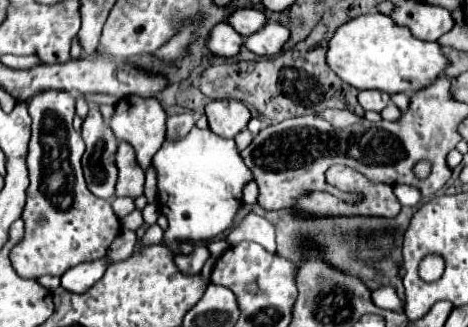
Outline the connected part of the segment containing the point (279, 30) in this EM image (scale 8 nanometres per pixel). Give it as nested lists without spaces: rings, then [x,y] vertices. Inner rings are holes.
[[[269,21],[265,29],[257,31],[253,37],[247,37],[245,47],[255,55],[277,55],[283,45],[289,41],[289,29],[277,21]]]

